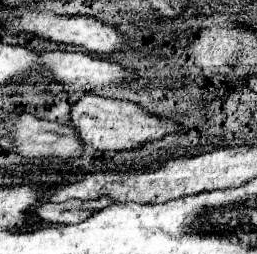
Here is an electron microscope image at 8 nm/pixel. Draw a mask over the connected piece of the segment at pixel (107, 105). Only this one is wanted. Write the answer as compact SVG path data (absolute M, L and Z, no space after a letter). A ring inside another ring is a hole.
M87 92L81 100L77 100L71 106L69 116L71 116L71 124L75 126L81 142L85 146L91 146L97 150L127 150L127 148L135 148L139 144L157 140L169 132L179 130L177 124L171 124L157 116L151 116L133 102L103 98L103 96L95 96L91 92Z

